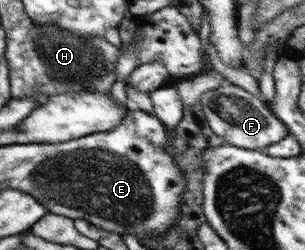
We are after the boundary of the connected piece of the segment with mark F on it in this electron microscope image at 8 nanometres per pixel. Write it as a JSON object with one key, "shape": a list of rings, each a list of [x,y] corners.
{"shape":[[[232,83],[221,84],[215,90],[207,91],[202,99],[202,107],[209,127],[215,134],[224,138],[224,142],[233,146],[251,150],[262,150],[279,142],[288,135],[289,129],[281,120],[277,120],[266,101]]]}

